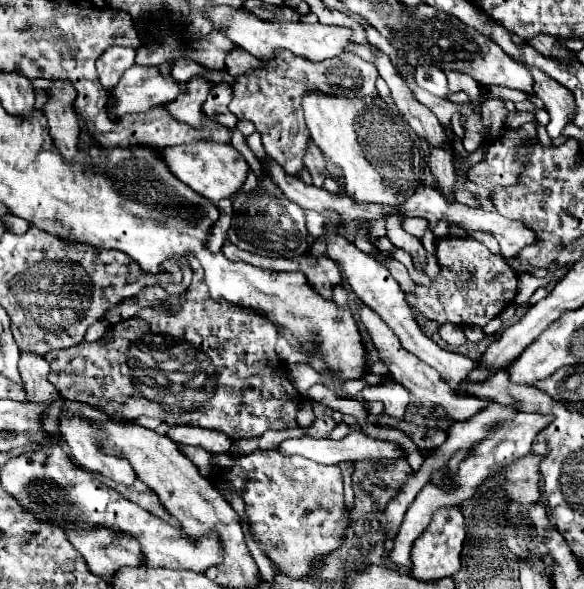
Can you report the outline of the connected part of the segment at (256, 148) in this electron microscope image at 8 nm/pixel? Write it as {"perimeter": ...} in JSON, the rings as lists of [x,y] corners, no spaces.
{"perimeter":[[[254,132],[254,134],[246,136],[246,144],[248,144],[248,148],[254,152],[254,156],[256,156],[256,158],[264,158],[264,156],[266,156],[266,152],[264,152],[264,146],[262,146],[262,140],[260,140],[260,134],[258,134],[258,132]]]}

